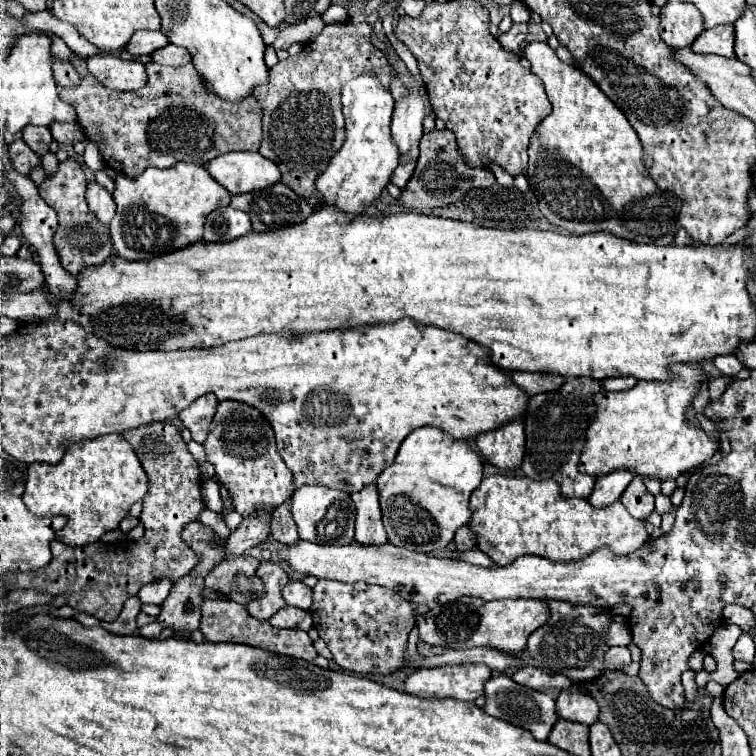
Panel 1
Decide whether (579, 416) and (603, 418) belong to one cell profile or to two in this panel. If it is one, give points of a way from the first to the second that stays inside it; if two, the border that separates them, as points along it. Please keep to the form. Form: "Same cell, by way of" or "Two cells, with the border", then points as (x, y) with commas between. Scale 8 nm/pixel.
Two cells, with the border (595, 478), (592, 475), (583, 474), (579, 470), (578, 465), (586, 440), (586, 429), (591, 423), (592, 415), (596, 412), (593, 396), (603, 390)

